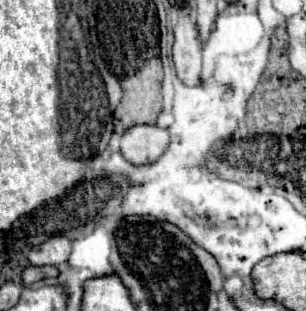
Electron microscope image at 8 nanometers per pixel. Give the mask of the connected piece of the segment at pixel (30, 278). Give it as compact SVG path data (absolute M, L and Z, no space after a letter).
M26 267L22 271L22 279L24 279L24 285L32 285L38 281L38 277L56 277L58 275L58 269L56 267Z

